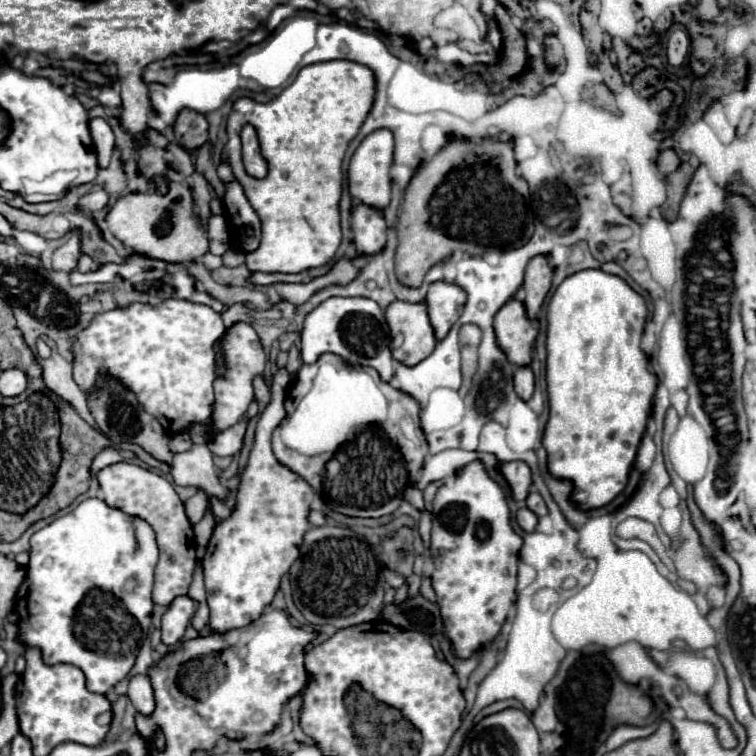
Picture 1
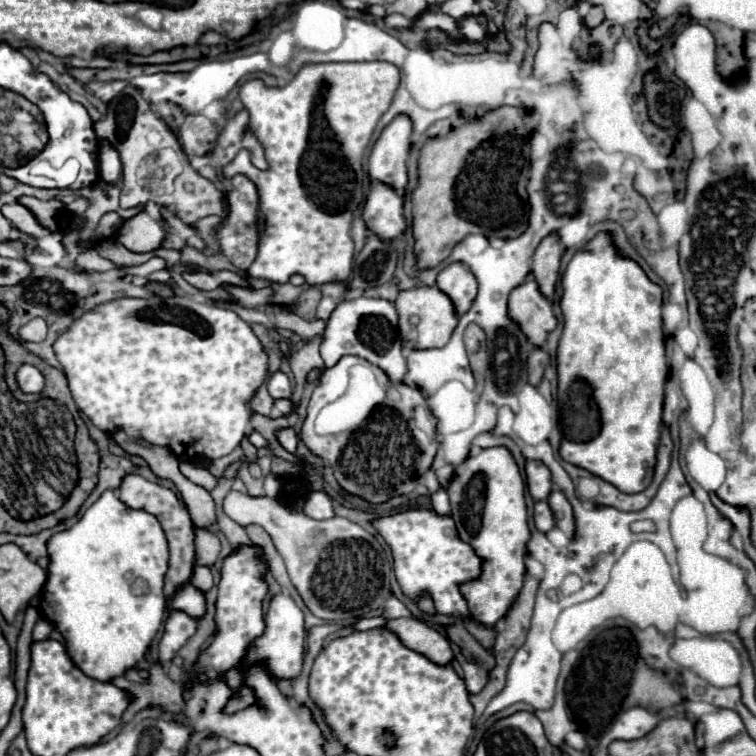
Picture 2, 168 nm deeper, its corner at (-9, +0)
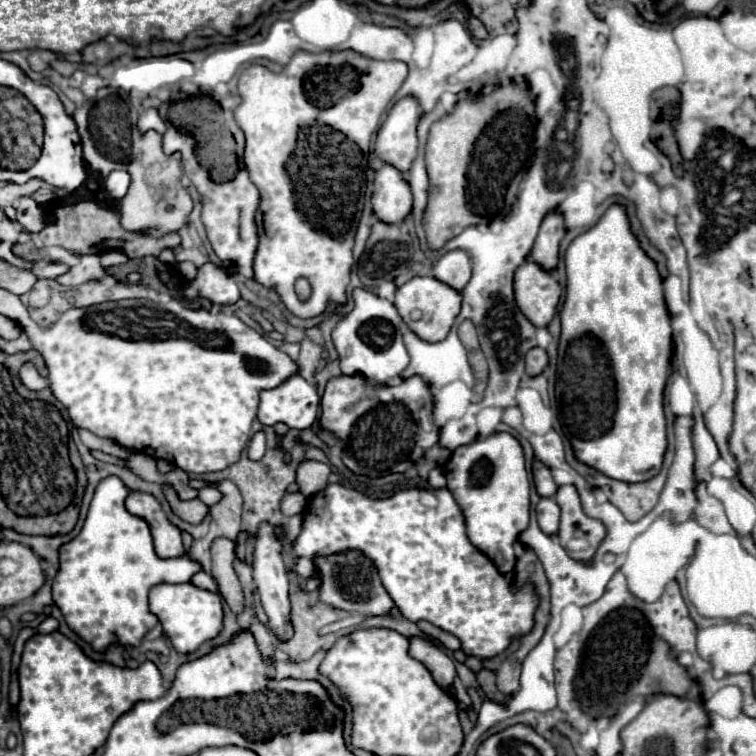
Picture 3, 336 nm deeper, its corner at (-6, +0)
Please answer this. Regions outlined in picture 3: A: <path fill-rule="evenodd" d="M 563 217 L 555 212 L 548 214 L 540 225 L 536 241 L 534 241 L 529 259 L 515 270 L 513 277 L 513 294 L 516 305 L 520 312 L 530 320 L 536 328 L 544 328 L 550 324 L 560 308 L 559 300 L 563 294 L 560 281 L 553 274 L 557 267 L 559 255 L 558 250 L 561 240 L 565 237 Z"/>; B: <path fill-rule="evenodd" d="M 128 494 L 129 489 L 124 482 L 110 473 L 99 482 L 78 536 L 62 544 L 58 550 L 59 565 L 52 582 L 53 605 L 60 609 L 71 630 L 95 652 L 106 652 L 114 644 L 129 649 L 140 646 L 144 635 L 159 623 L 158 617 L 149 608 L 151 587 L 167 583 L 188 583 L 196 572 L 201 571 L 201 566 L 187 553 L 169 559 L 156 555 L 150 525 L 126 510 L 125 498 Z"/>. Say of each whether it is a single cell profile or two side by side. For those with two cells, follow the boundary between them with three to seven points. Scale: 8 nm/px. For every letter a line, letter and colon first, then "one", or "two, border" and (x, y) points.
A: two, border (528, 259), (532, 259), (542, 268), (551, 272)
B: one

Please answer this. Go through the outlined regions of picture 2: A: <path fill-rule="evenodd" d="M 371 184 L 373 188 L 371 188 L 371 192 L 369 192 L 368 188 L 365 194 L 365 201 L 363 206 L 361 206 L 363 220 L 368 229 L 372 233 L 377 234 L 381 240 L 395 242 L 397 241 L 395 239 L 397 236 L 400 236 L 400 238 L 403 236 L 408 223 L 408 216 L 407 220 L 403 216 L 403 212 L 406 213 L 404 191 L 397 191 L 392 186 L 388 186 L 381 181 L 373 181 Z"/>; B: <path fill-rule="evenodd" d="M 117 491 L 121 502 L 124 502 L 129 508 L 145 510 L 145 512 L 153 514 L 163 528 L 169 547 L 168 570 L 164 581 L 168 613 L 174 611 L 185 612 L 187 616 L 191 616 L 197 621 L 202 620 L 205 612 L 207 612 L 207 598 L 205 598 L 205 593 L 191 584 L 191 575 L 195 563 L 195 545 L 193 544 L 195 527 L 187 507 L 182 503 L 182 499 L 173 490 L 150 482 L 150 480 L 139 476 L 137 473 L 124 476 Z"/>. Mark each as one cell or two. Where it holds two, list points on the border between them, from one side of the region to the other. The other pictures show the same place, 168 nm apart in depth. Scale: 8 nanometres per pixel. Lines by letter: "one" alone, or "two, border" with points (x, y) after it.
A: one
B: two, border (190, 581), (187, 581), (173, 593), (165, 596)

